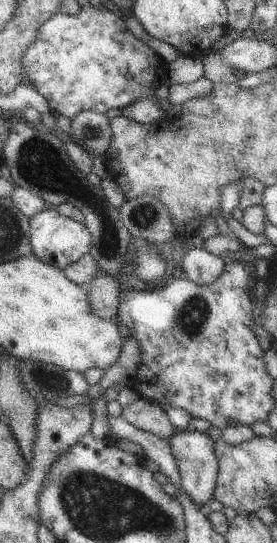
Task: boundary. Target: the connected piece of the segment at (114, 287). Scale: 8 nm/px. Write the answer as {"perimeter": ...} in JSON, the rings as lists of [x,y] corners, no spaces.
{"perimeter":[[[100,270],[97,277],[87,287],[90,312],[102,320],[116,318],[121,288],[122,284],[119,282],[119,278],[114,278]]]}

